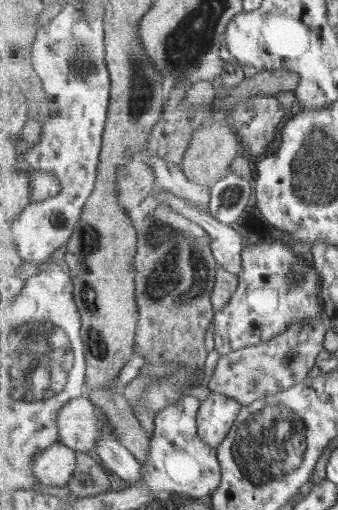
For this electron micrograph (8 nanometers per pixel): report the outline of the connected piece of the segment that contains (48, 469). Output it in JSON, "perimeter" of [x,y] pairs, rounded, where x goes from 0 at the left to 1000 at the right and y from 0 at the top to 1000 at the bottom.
{"perimeter":[[[186,867],[130,880],[104,898],[104,931],[139,951],[198,951],[222,927],[222,882]]]}

